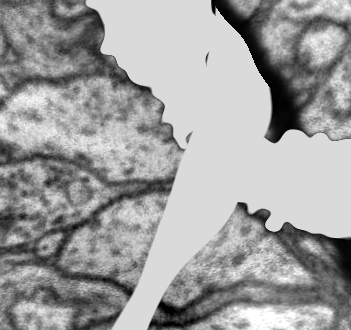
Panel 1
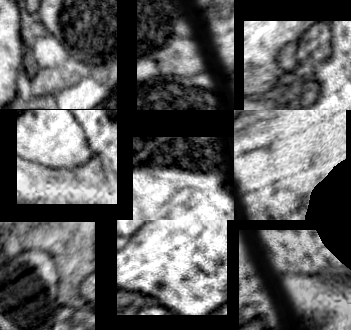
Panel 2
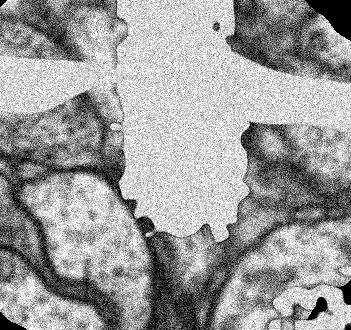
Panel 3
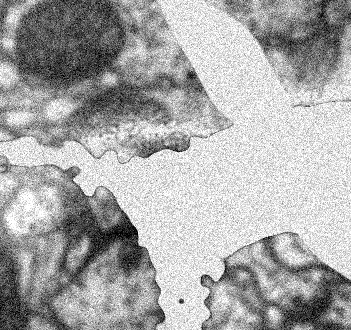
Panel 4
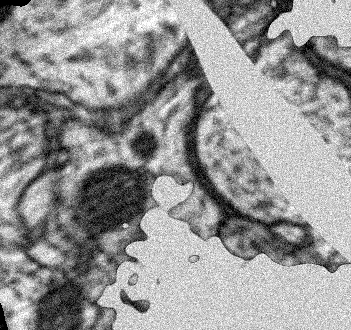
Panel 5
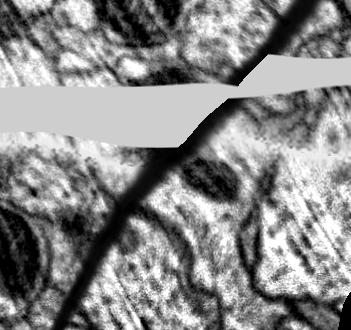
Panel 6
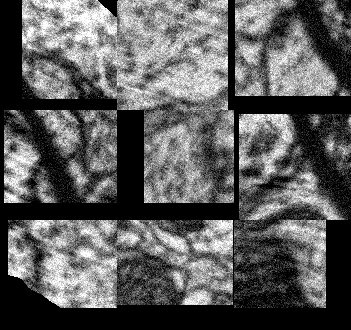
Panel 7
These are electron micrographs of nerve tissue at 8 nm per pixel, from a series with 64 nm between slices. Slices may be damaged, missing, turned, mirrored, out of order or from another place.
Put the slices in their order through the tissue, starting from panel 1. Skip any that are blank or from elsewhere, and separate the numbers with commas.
1, 3, 5, 7, 6, 4, 2

